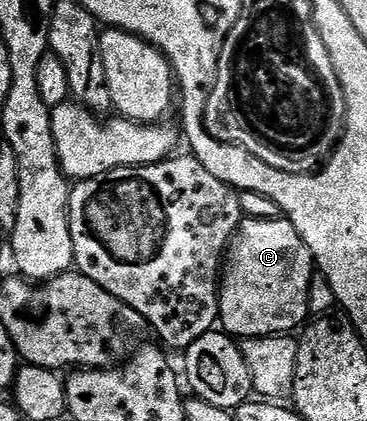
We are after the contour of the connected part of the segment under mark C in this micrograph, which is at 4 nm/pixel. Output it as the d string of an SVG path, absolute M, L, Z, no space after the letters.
M244 219L234 236L231 237L231 243L227 245L221 269L218 323L222 331L232 338L294 333L296 331L294 328L298 329L309 316L307 299L312 275L311 251L305 246L301 234L297 234L297 230L287 219Z

